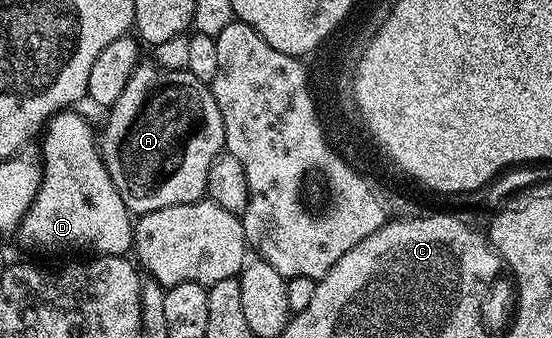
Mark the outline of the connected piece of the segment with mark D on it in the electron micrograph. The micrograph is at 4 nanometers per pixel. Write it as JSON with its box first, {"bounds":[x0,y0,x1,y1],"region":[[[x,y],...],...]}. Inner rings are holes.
{"bounds":[17,110,133,256],"region":[[[64,110],[51,117],[45,125],[42,133],[43,152],[41,151],[41,163],[43,165],[43,177],[41,186],[37,190],[37,198],[29,206],[25,218],[19,223],[17,239],[23,248],[28,248],[31,252],[87,252],[83,254],[94,254],[95,256],[127,256],[133,248],[133,214],[121,202],[121,194],[117,194],[117,186],[113,186],[113,178],[109,178],[109,170],[105,170],[103,165],[103,153],[97,143],[97,132],[91,129],[91,124],[82,116],[79,110]]]}

